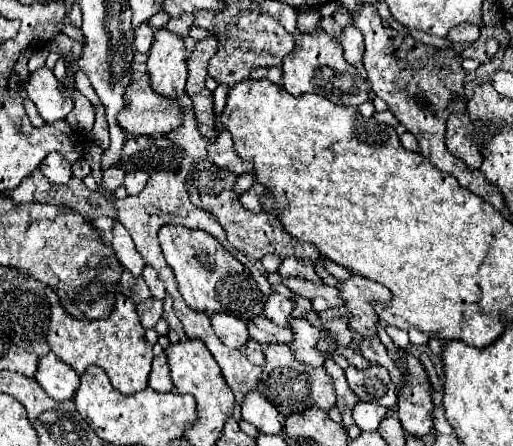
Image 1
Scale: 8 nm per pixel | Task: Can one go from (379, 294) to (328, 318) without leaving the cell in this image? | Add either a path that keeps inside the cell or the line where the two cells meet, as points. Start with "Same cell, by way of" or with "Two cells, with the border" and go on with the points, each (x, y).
Two cells, with the border (344, 305), (346, 306), (346, 308), (349, 308), (349, 323), (352, 327), (352, 330), (355, 331), (357, 336)

